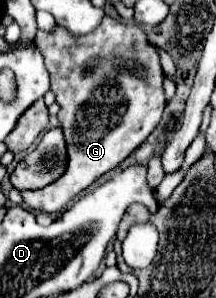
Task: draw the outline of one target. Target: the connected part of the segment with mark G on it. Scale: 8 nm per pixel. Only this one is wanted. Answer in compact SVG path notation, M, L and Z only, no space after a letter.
M109 16L103 18L103 22L95 32L79 38L73 38L59 26L55 26L53 34L39 30L35 36L35 46L39 48L39 52L47 62L47 70L51 74L51 92L55 94L55 100L61 106L57 118L65 132L69 164L67 172L59 180L45 186L43 190L23 190L21 196L23 204L29 206L31 210L53 214L65 208L65 204L71 198L75 198L79 192L91 186L99 176L103 176L105 172L113 170L119 162L123 162L157 128L165 108L163 68L155 48L147 40L147 34L137 24L131 22L125 24Z

